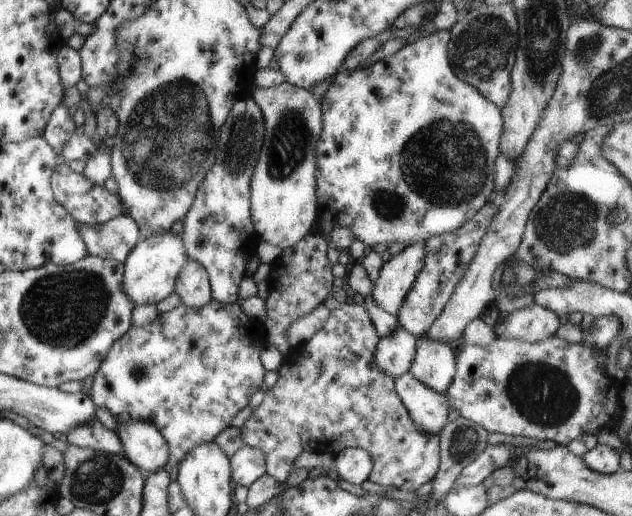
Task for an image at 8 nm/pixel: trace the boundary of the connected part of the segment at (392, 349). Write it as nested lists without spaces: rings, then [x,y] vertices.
[[[403,327],[391,329],[389,335],[378,337],[374,351],[374,364],[391,379],[409,371],[414,357],[417,338]]]

